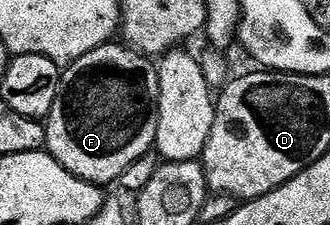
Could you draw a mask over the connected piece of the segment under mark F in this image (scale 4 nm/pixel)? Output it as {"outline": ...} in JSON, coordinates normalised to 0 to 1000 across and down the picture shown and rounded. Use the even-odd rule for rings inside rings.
{"outline":[[[376,191],[264,227],[194,293],[179,422],[133,542],[136,662],[215,778],[327,831],[476,636],[476,289]]]}

